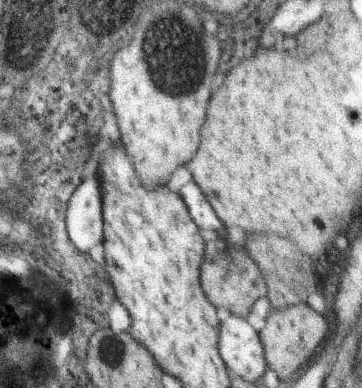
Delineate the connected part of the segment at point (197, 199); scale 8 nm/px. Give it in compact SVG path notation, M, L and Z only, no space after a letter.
M193 180L186 183L180 190L182 201L186 204L190 217L192 221L196 223L200 231L212 231L220 229L220 221L214 213L214 209L210 207L208 199L206 199L205 193L202 191L201 187Z

